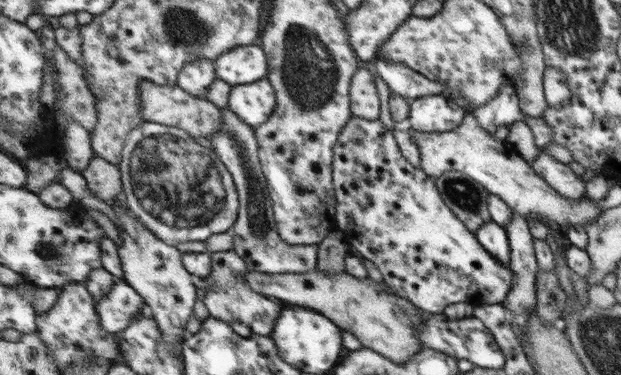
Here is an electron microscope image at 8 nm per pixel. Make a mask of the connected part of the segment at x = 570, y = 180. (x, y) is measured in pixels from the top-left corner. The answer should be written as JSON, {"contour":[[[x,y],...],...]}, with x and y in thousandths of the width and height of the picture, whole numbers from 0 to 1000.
{"contour":[[[870,397],[868,413],[858,421],[855,451],[868,467],[870,475],[876,475],[882,493],[899,507],[907,525],[911,528],[939,528],[940,517],[940,483],[908,435],[902,435],[882,413],[882,408],[873,405]]]}

